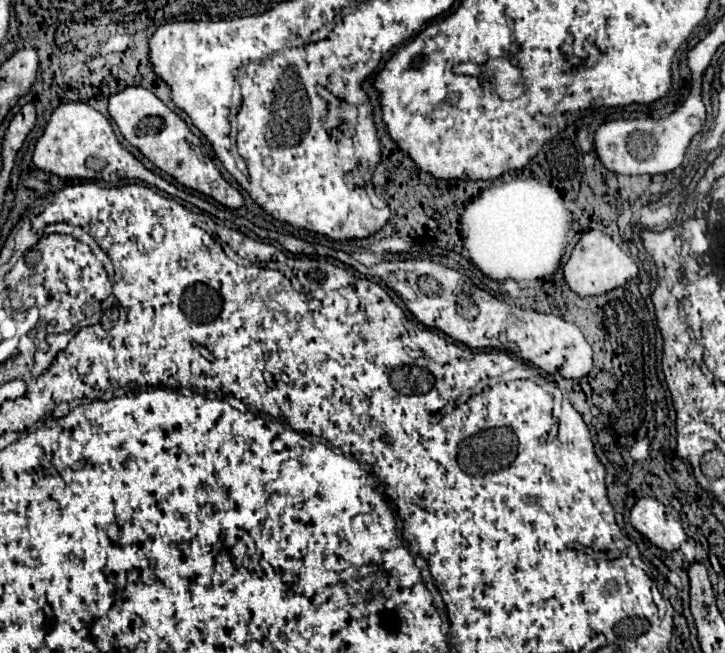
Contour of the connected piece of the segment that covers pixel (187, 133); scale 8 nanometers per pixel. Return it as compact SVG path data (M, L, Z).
M132 86L132 88L126 88L118 94L114 94L110 98L108 112L116 120L120 132L126 136L126 140L132 146L136 146L146 158L150 158L160 170L174 176L180 184L214 198L216 202L220 202L226 208L244 206L244 196L240 194L240 190L236 190L234 186L230 186L224 180L224 176L220 174L216 164L204 154L200 138L186 126L186 122L178 114L174 114L150 90Z

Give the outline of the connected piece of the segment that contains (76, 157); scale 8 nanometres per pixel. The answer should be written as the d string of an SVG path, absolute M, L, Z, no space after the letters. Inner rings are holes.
M66 102L52 112L52 118L50 118L44 134L36 144L32 160L34 160L34 166L38 166L40 170L52 172L60 178L104 180L104 182L112 182L112 184L118 184L120 180L142 180L148 186L156 186L174 198L182 198L182 200L196 204L194 196L188 194L188 198L186 198L186 192L172 186L162 176L148 170L138 158L134 158L118 142L112 126L110 126L110 120L106 116L102 116L98 110L94 110L92 106L82 104L82 102Z

